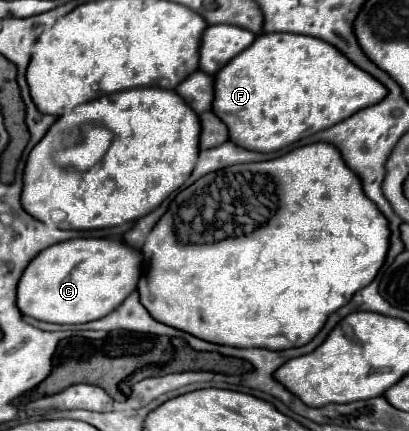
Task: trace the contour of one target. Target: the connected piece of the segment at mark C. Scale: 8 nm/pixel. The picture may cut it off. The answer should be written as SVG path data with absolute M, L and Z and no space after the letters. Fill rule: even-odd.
M72 239L62 241L26 267L18 283L18 307L24 315L48 323L88 323L112 313L138 289L144 269L142 251L116 239Z

